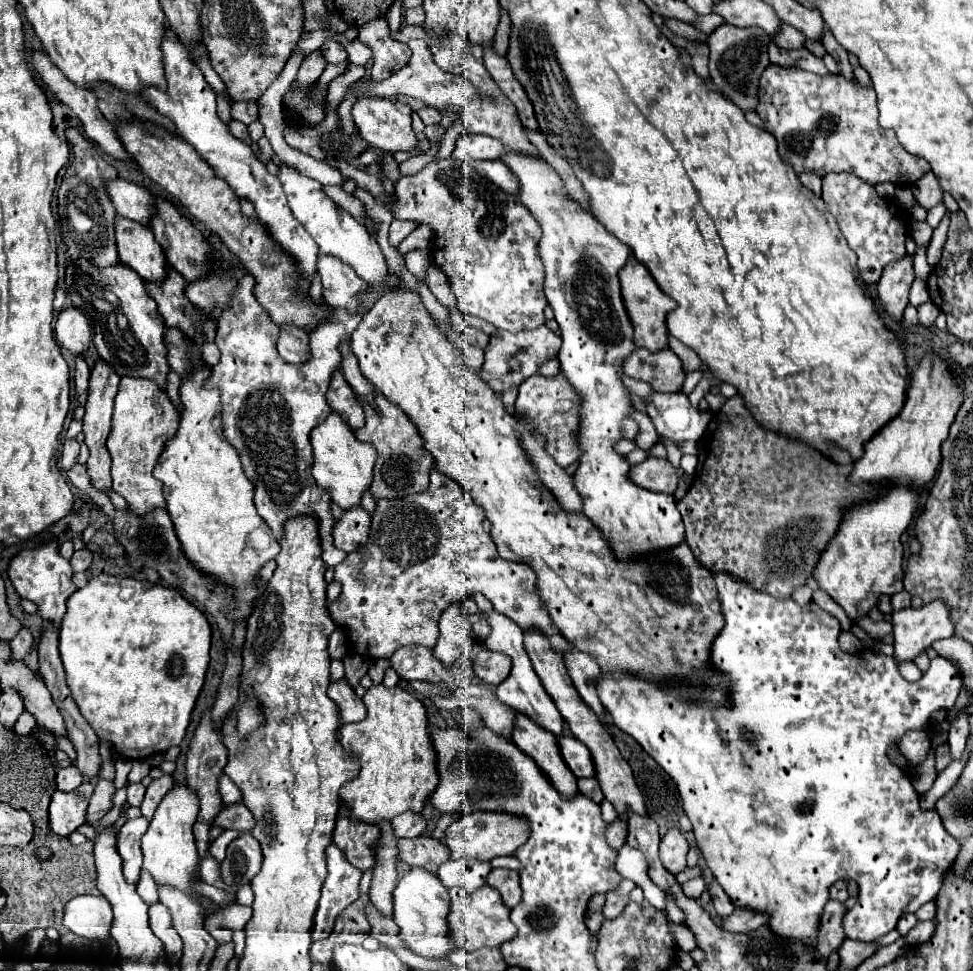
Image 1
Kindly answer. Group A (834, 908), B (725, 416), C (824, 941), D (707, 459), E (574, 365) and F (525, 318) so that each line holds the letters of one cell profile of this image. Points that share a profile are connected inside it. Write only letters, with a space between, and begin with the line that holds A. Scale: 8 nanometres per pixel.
A C
B D
E
F

